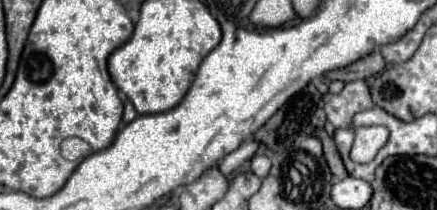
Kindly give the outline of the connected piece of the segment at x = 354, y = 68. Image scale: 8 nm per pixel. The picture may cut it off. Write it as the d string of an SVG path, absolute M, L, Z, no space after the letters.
M376 48L376 50L372 50L368 56L356 60L354 64L344 66L344 68L340 68L340 70L328 72L326 78L330 78L330 80L342 80L342 82L352 82L354 78L366 80L366 78L378 74L382 68L384 68L384 58L382 58L380 50Z

